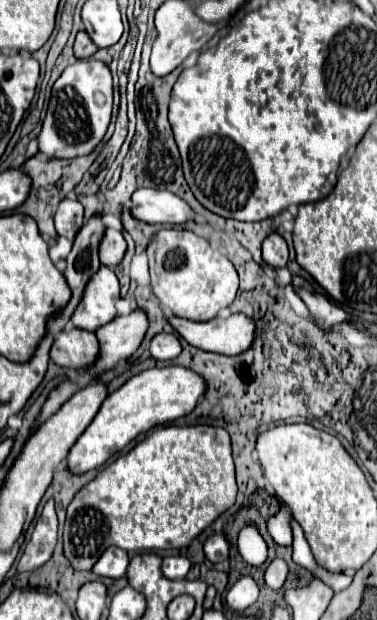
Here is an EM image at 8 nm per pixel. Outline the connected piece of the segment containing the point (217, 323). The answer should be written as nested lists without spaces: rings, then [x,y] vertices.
[[[229,314],[227,318],[213,318],[207,322],[193,322],[193,320],[171,316],[167,318],[167,322],[191,346],[207,352],[227,354],[227,356],[235,356],[247,350],[255,334],[253,320],[243,314]]]

